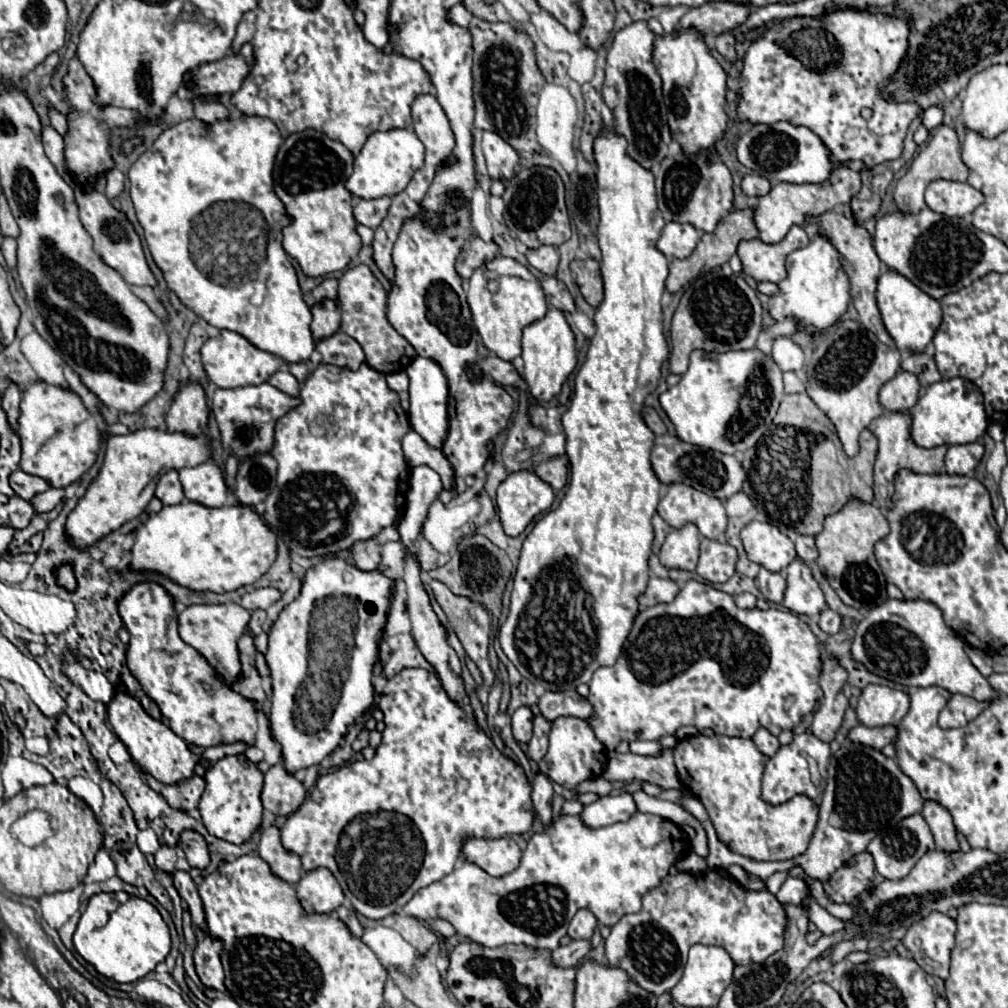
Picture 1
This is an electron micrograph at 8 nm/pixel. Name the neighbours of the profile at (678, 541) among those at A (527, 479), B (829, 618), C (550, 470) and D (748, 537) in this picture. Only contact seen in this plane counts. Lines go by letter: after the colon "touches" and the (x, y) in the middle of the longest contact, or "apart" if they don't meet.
A: apart
B: apart
C: apart
D: apart

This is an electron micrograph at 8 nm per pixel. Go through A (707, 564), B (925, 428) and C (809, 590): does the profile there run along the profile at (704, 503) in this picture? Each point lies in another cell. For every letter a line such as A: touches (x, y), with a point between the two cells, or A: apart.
A: touches (712, 539)
B: apart
C: apart

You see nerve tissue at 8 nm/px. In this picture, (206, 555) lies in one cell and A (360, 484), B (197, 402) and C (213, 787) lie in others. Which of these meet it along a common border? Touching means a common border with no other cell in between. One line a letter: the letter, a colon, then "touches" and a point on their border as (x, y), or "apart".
A: touches (270, 527)
B: apart
C: apart

